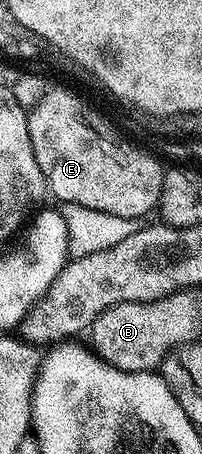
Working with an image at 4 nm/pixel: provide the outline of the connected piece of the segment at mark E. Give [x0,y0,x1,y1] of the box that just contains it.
[28,86,165,220]

